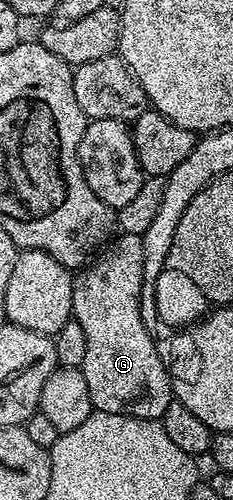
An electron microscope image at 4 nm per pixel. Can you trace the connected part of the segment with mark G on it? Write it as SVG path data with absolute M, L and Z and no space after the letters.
M119 233L91 261L77 271L72 288L72 318L84 328L88 343L84 364L80 367L88 384L95 410L161 420L174 398L170 377L158 351L155 335L150 335L148 320L142 315L142 281L144 280L144 244L141 234Z

